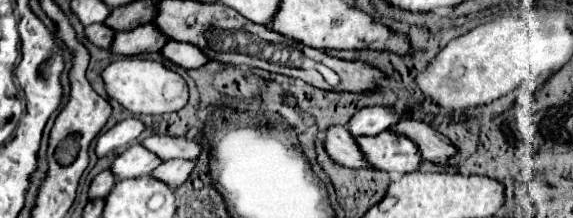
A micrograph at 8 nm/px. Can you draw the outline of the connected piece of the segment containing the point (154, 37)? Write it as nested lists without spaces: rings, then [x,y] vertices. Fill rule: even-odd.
[[[152,23],[140,25],[132,31],[120,31],[116,35],[116,43],[112,45],[114,53],[120,55],[140,55],[140,53],[152,53],[160,51],[170,39]]]

